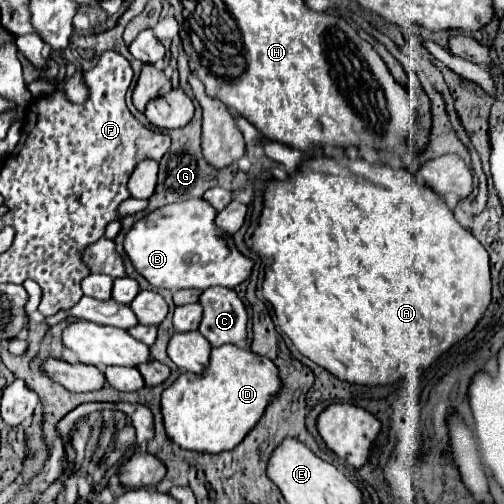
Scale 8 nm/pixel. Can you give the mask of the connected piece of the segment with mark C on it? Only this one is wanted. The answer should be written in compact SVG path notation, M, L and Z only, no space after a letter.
M212 286L202 292L200 304L204 308L200 334L212 344L244 344L246 342L246 308L234 290Z

